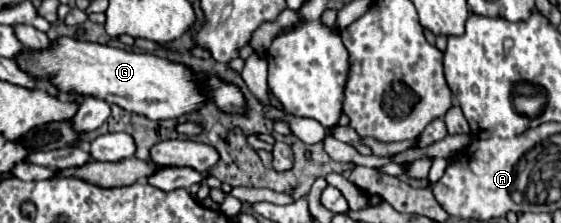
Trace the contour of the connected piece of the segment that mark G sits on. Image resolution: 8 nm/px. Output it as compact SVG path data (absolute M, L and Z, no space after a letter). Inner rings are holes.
M56 38L44 50L28 50L18 54L16 64L36 80L48 80L60 92L76 96L94 96L108 104L116 104L128 112L142 114L150 120L178 118L196 110L204 96L198 92L192 72L184 64L158 58L144 52L126 52L112 46L82 42L76 38Z

